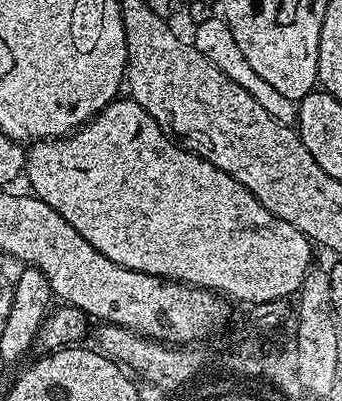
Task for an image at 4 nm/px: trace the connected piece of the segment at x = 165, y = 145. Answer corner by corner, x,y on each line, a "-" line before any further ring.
129,98
113,100
103,112
99,112
93,120
71,132
69,136
57,140
33,141
28,148
24,176
25,179
30,179
29,191
33,195
48,206
52,206
52,210
59,212
93,248
104,254
104,258
112,258
112,262
128,270
159,276
161,280
176,280
180,284
190,284
193,288
207,288
209,292
219,293
231,301
243,300
244,305
251,306
271,302
272,299
293,297
306,281
306,275
312,267
310,261
312,242
307,236
296,230
296,226
284,222
284,218
276,218
276,214
264,210
264,206
260,206
257,198
243,184
236,182
236,178
224,174
224,170
212,166
212,162
200,158
195,152
187,150
181,143
167,136
166,131
150,117
148,110
144,110
136,101

